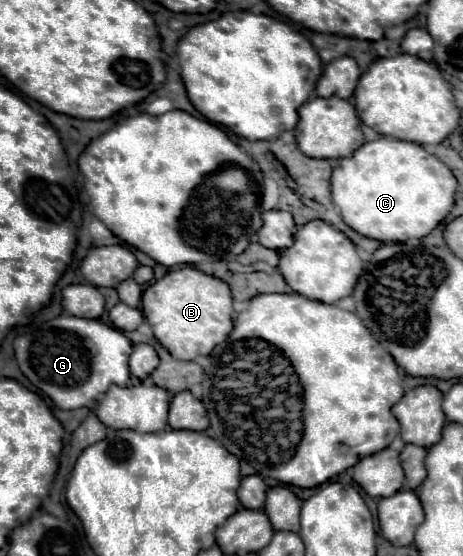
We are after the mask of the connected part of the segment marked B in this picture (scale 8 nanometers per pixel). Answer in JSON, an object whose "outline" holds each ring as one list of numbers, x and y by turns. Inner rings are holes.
{"outline":[[196,267,168,271,160,281,154,281,142,295,142,313,152,325,154,337,182,361,194,361,226,339,232,331,232,295,224,281,202,273]]}

